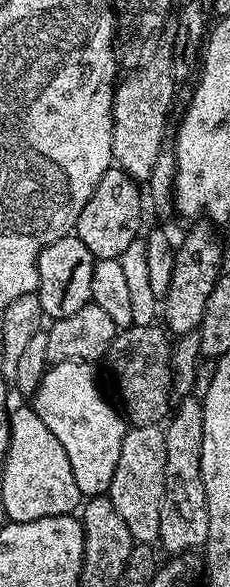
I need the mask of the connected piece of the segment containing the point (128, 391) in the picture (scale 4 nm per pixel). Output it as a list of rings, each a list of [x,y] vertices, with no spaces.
[[[158,323],[133,324],[129,329],[115,332],[108,362],[110,361],[110,373],[114,376],[114,385],[118,388],[118,397],[122,400],[121,412],[131,426],[148,427],[167,420],[172,409],[172,397],[168,392],[171,348],[172,341],[167,330]]]

